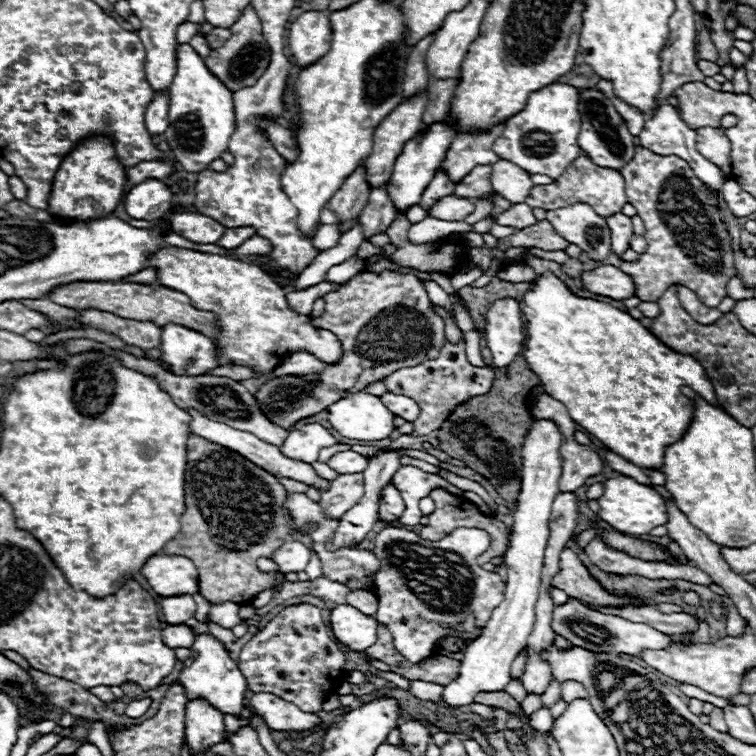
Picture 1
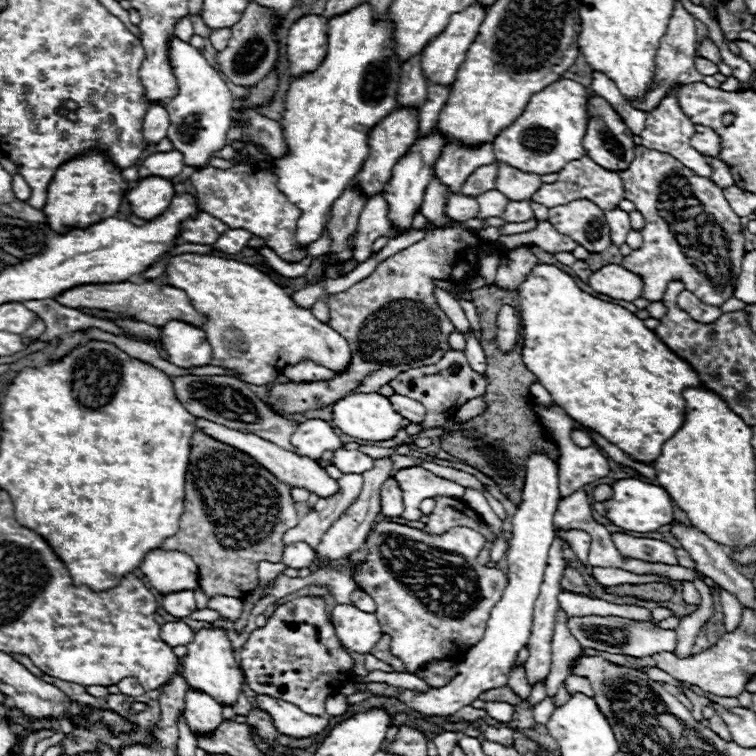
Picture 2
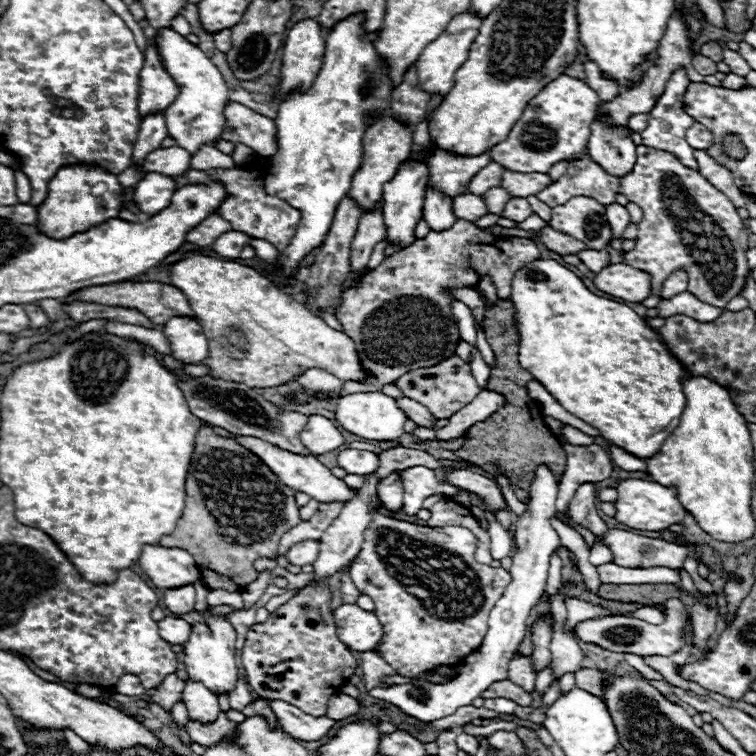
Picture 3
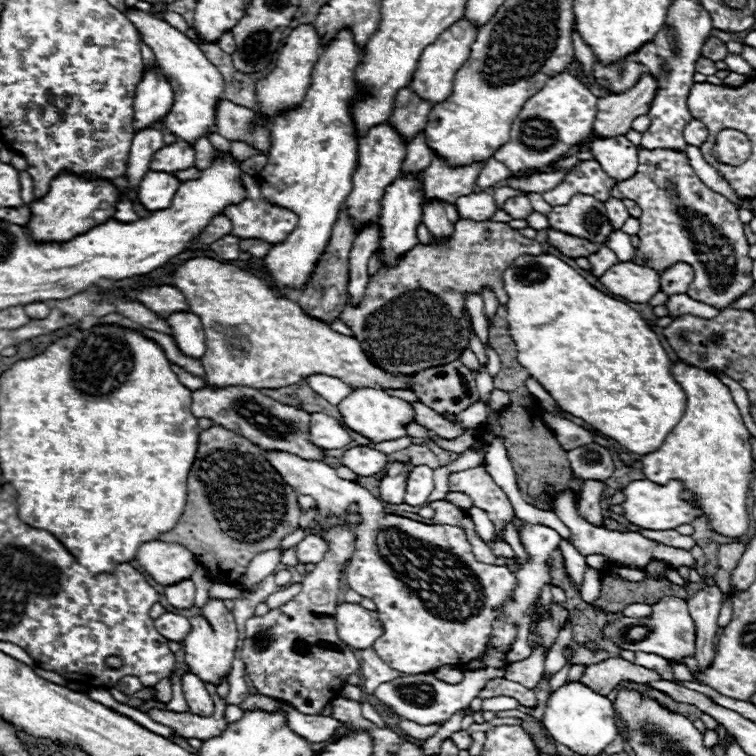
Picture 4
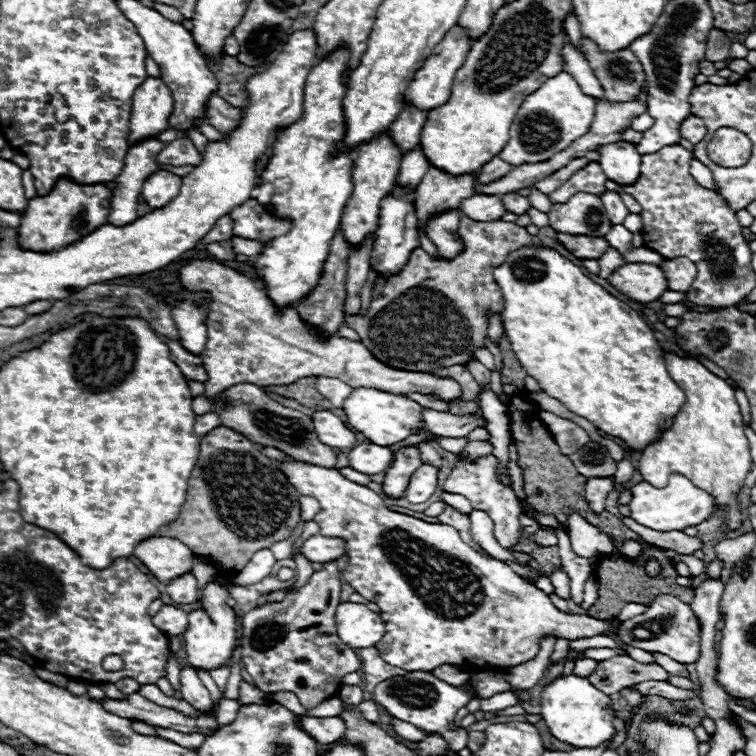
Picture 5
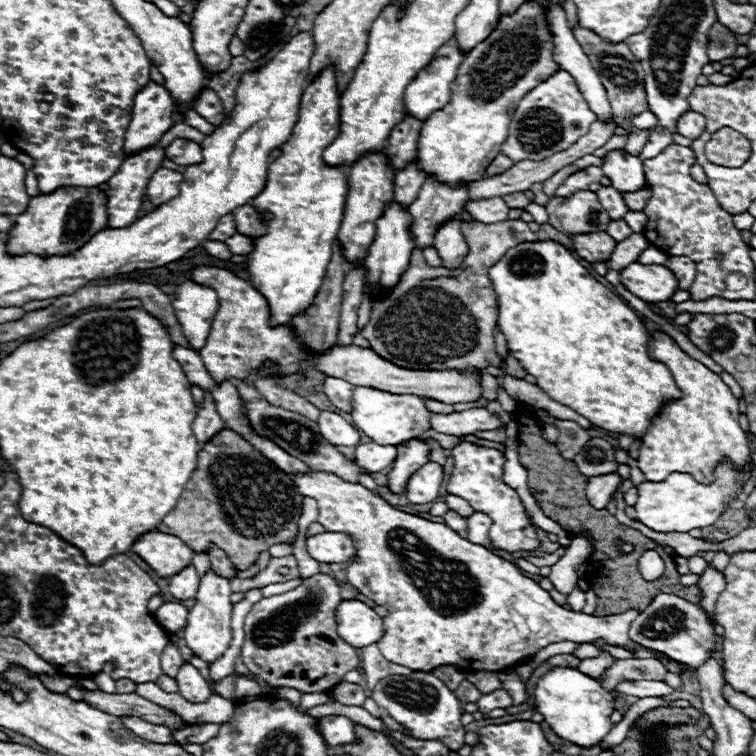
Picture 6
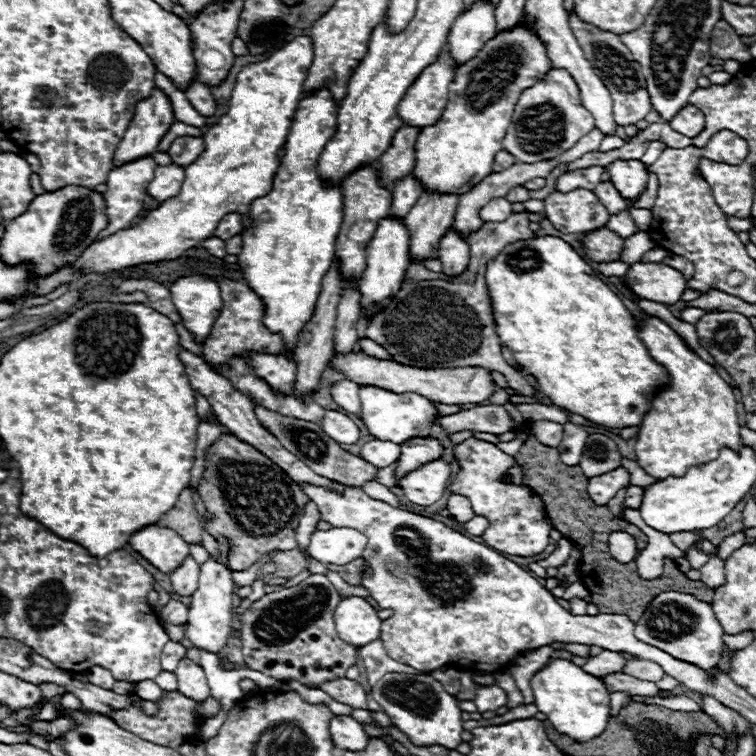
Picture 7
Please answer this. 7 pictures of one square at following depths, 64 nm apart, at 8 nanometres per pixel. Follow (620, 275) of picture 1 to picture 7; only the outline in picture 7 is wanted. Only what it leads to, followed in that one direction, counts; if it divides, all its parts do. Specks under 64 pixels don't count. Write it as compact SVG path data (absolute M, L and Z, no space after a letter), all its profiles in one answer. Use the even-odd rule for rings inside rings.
M636 262L626 272L626 282L638 298L674 304L688 288L684 276L666 264L642 264Z

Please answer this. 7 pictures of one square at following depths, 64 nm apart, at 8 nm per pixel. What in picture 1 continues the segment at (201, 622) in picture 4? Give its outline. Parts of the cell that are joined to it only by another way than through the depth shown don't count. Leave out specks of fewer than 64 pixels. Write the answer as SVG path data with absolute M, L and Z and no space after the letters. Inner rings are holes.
M198 634L190 650L192 656L184 660L184 668L178 676L178 682L182 684L186 698L208 700L208 704L220 708L222 714L232 714L236 718L242 718L240 712L246 708L246 680L244 676L240 676L238 664L228 656L222 642L218 642L210 634Z

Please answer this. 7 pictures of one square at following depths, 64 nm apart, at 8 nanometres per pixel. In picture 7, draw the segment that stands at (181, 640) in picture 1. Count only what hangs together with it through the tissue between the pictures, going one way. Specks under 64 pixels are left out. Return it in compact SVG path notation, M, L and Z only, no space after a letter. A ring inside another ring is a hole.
M170 600L160 612L160 620L164 624L174 624L174 626L186 624L186 616L188 616L188 606L184 606L182 602L176 602L176 600Z

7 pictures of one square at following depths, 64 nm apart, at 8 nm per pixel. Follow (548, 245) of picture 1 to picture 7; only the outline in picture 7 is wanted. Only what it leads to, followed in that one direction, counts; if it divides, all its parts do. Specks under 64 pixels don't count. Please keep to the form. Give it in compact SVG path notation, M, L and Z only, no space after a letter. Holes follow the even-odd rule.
M600 228L596 232L588 232L582 238L582 248L586 258L594 262L614 262L622 252L624 238L610 232L608 228Z

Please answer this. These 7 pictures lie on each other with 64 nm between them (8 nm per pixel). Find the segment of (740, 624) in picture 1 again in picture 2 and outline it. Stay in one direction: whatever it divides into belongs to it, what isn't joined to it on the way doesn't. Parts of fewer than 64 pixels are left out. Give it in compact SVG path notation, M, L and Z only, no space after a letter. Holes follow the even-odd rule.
M726 590L720 592L720 600L722 600L722 612L724 612L726 632L734 632L740 626L740 618L742 618L740 604L738 604L736 596L730 594L730 592L726 592Z

